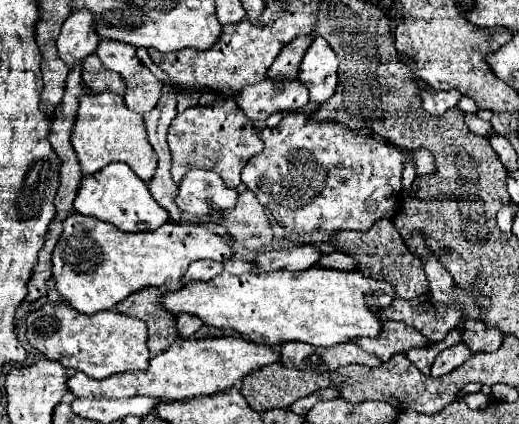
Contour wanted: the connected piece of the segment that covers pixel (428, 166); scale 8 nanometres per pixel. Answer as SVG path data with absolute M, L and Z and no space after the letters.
M418 149L412 155L414 155L414 165L416 165L418 175L428 175L434 171L434 161L432 161L432 155L428 153L428 149Z

